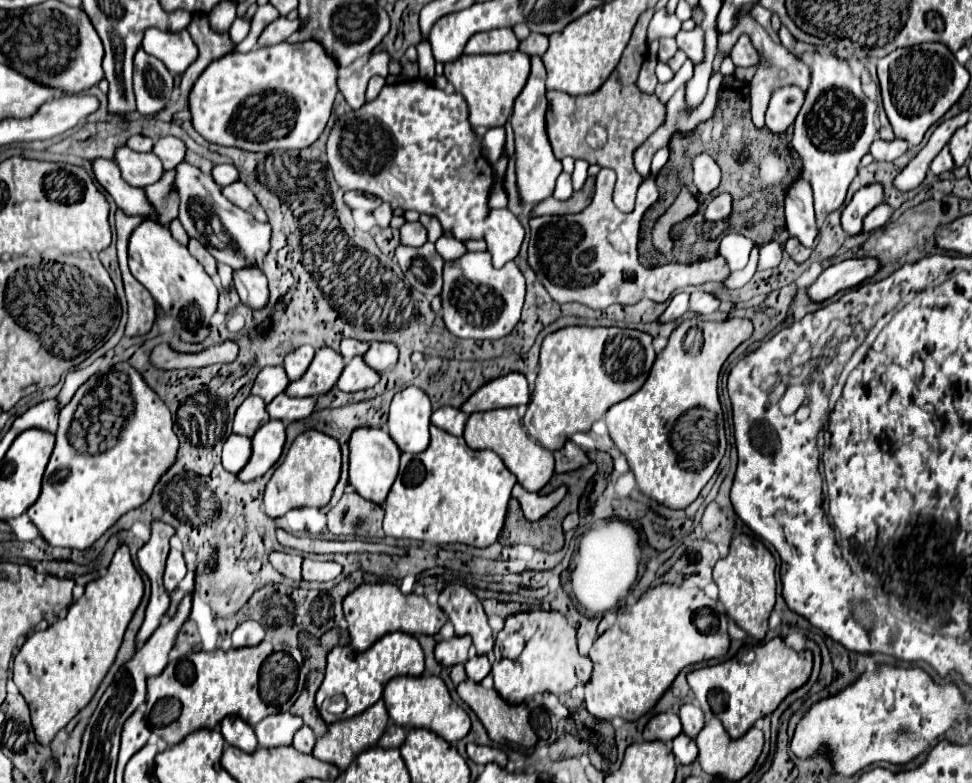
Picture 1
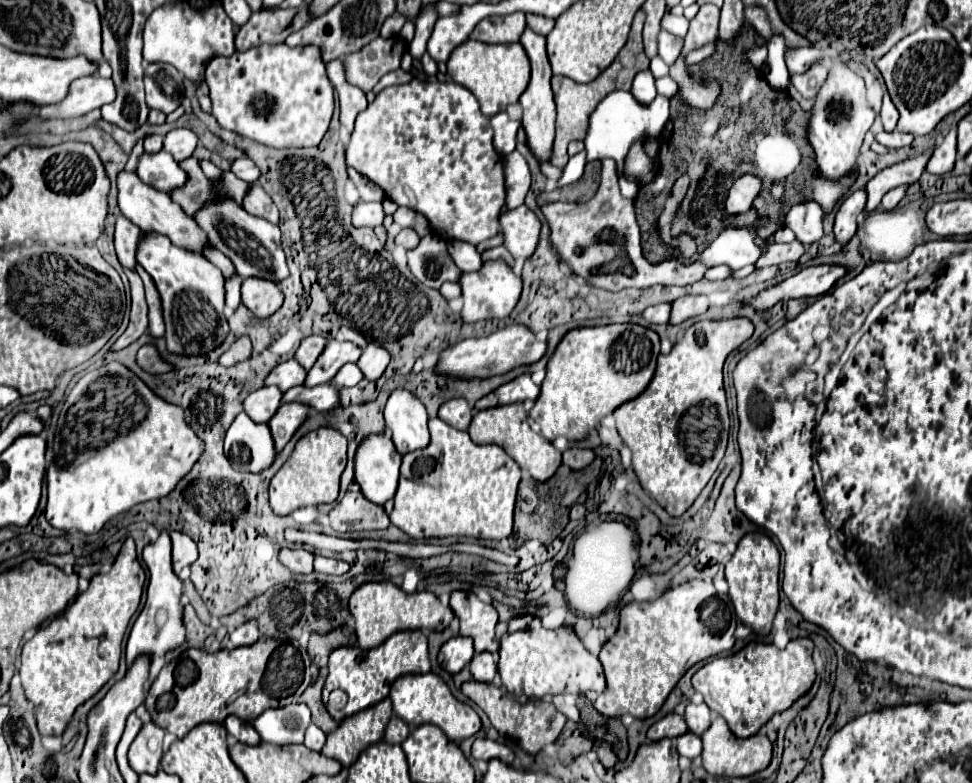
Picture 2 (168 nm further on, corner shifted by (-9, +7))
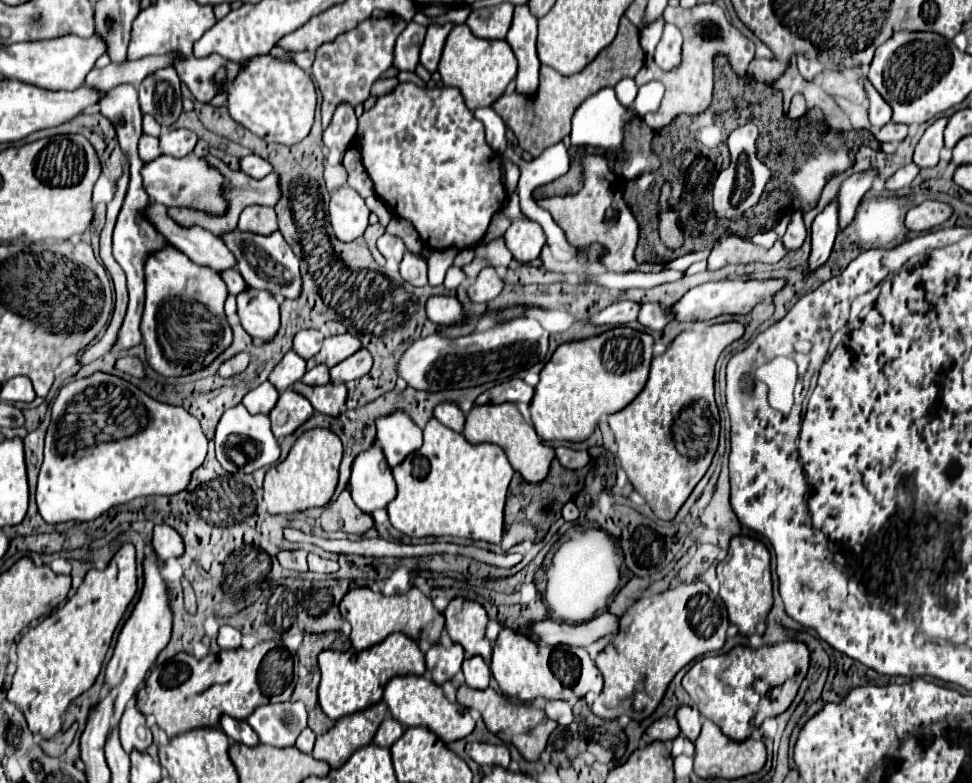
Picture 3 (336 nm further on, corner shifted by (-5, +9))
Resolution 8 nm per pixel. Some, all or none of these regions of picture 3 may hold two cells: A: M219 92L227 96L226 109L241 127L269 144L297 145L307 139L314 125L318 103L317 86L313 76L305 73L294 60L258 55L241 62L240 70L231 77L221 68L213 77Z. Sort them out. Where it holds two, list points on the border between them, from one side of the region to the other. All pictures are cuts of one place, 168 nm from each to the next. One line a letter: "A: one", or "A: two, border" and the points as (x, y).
A: one

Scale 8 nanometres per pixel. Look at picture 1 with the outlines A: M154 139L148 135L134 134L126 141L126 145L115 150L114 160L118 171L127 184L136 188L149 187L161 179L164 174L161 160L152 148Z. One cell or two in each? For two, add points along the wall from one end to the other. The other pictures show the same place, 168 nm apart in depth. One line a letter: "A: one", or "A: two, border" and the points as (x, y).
A: two, border (126, 145), (135, 151), (151, 151)

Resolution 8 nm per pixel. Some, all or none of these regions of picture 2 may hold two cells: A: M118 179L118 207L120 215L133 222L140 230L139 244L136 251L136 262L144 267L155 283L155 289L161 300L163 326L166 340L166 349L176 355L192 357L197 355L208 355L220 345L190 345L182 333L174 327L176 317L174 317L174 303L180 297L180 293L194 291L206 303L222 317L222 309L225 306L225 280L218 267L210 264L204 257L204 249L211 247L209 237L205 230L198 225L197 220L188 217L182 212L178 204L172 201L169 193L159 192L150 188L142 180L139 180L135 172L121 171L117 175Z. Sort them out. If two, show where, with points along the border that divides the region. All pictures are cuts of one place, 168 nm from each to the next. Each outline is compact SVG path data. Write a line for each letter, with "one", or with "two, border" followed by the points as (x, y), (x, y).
A: two, border (140, 235), (148, 232), (158, 232), (174, 245), (202, 254)

